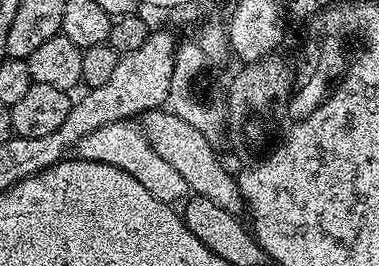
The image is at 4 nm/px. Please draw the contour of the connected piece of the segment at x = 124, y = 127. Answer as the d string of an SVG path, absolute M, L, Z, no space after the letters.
M116 121L107 123L107 127L95 127L95 131L78 139L75 153L85 161L107 163L111 167L119 167L119 171L127 171L131 179L143 183L143 187L147 187L147 191L155 195L155 199L162 201L166 207L172 206L174 204L172 201L184 202L190 192L183 176L151 147L142 130L129 121Z

